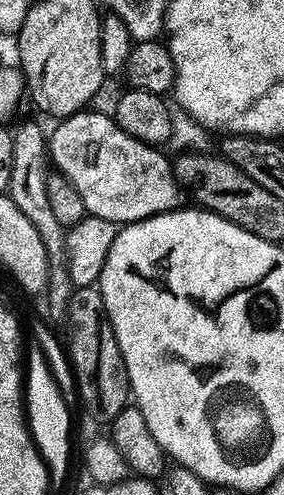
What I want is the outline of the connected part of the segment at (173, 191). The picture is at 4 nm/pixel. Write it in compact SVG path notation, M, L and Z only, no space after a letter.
M84 109L76 113L76 115L60 118L56 123L59 124L56 125L55 132L50 132L49 135L50 162L53 164L54 170L62 175L64 179L67 179L77 193L81 193L81 201L85 205L87 215L96 215L105 221L113 221L117 225L126 225L128 223L136 223L142 219L148 219L154 215L164 215L167 211L176 210L180 206L179 195L181 196L181 188L175 179L175 168L172 160L170 158L167 160L158 146L151 146L141 142L141 140L137 140L136 137L131 137L129 133L125 133L124 129L118 127L114 118L102 115L92 109Z

